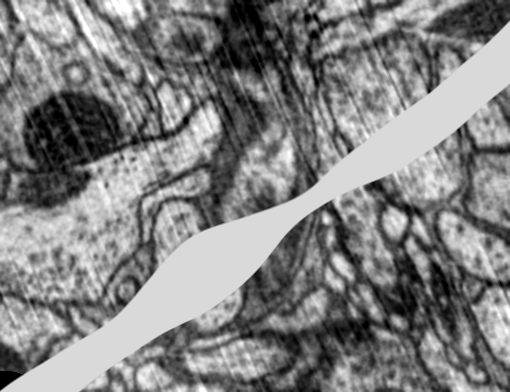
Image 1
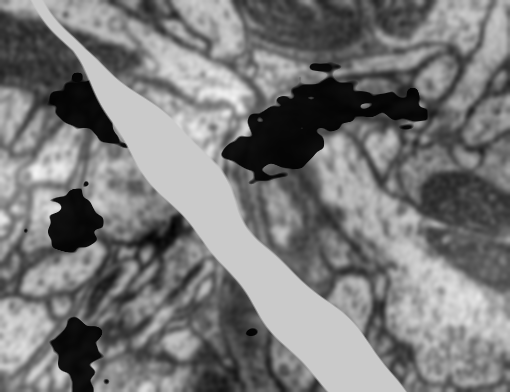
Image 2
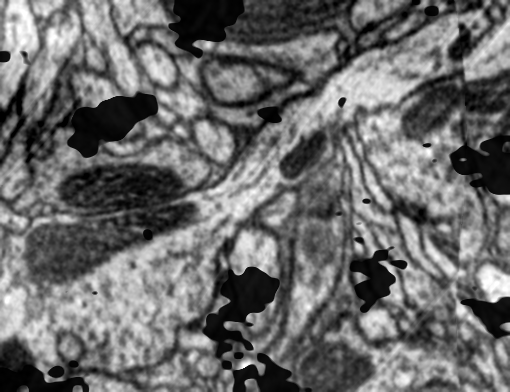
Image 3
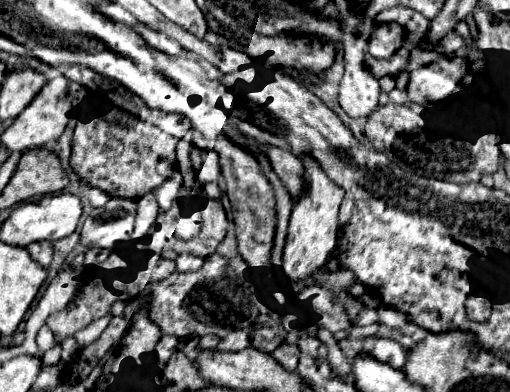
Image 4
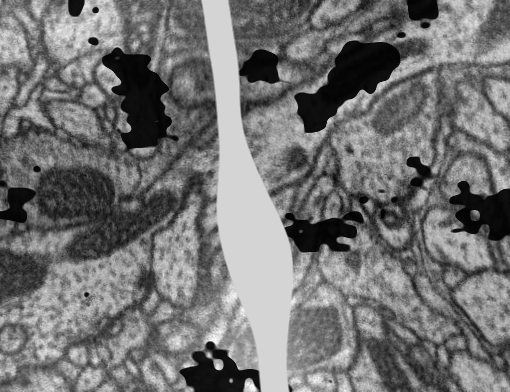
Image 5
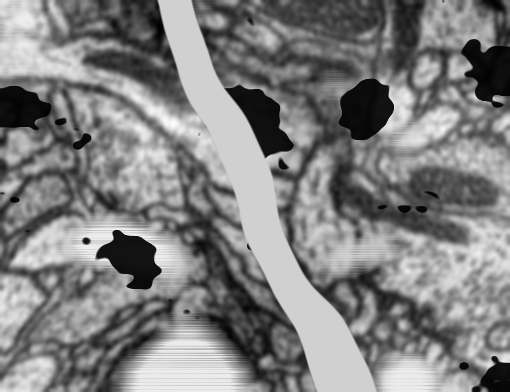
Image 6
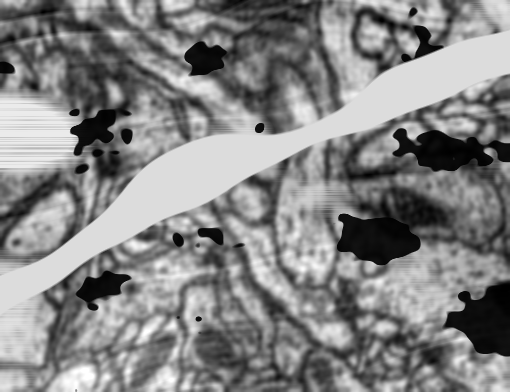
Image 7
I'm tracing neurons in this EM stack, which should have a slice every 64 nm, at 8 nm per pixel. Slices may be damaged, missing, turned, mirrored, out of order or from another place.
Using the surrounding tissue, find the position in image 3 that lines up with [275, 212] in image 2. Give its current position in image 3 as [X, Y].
[325, 193]

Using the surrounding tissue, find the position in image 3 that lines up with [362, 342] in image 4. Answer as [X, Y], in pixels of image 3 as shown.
[186, 383]

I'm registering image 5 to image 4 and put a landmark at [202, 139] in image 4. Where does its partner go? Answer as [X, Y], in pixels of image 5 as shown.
[319, 151]

